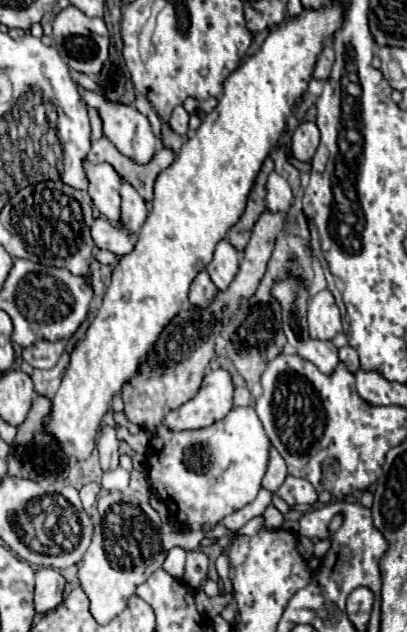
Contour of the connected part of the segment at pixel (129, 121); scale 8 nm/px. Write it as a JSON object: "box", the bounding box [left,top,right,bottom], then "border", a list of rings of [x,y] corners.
{"box":[77,85,156,164],"border":[[[77,85],[77,88],[82,95],[82,98],[86,100],[88,106],[96,108],[100,112],[100,118],[104,122],[104,134],[106,138],[124,154],[128,156],[130,160],[134,160],[136,164],[148,164],[154,154],[156,154],[156,136],[152,134],[152,128],[150,128],[150,122],[144,114],[140,114],[136,108],[132,106],[124,106],[124,104],[110,104],[108,100],[102,100],[102,96],[98,92],[92,92],[85,90],[81,86]]]}

